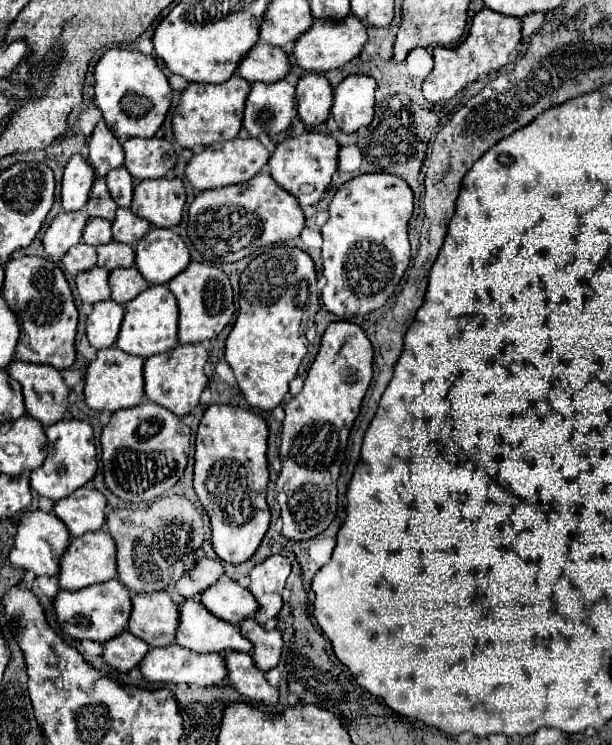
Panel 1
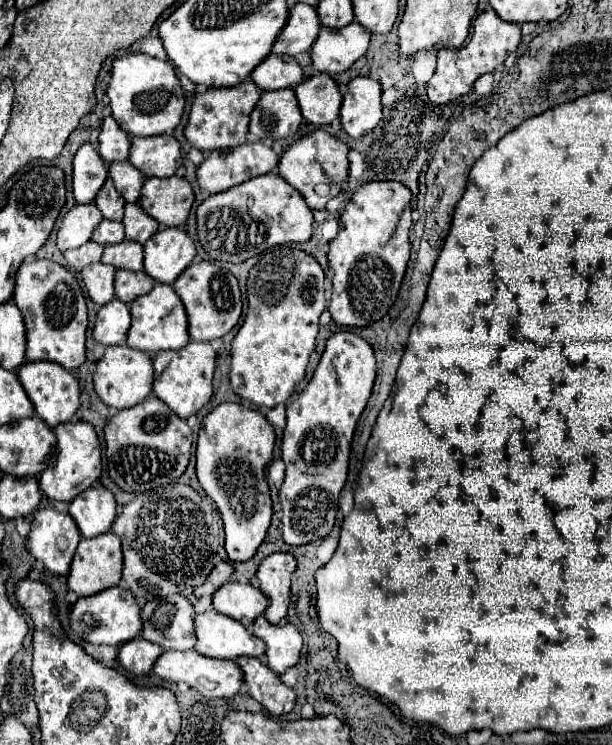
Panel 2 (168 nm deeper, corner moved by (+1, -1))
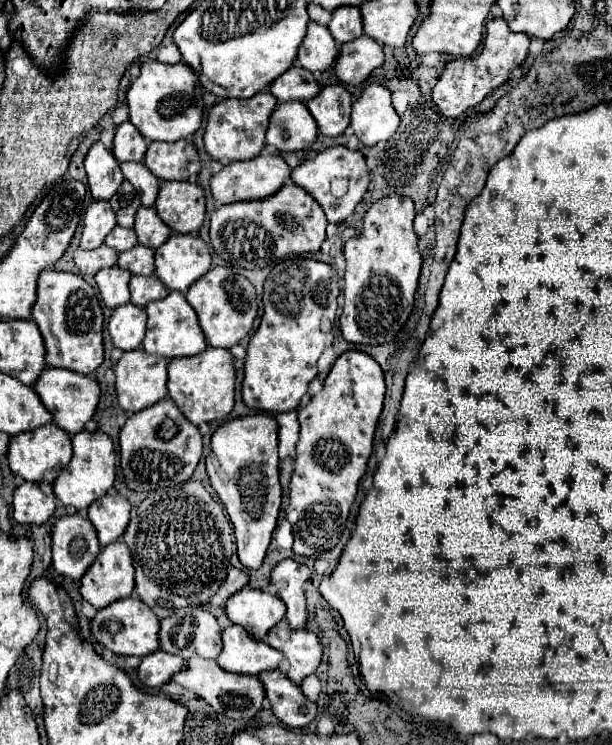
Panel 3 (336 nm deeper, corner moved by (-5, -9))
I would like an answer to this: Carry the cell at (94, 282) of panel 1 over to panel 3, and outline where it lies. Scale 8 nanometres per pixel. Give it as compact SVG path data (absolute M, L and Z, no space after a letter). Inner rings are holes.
M108 267L104 271L98 271L94 277L96 277L96 283L100 287L106 307L116 309L130 301L128 281L130 281L132 273L128 273L126 269L120 269L120 267Z

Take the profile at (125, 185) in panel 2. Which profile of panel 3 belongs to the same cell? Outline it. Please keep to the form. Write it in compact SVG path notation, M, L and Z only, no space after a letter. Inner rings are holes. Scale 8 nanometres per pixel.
M120 163L124 177L140 191L140 201L144 207L152 207L158 197L158 179L144 163Z

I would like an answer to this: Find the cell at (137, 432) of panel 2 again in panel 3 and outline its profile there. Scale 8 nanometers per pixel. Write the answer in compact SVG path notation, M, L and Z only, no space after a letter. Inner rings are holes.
M166 397L126 421L120 431L120 453L126 485L134 491L154 491L156 487L178 485L192 477L202 457L202 435L198 427L180 413L176 403Z

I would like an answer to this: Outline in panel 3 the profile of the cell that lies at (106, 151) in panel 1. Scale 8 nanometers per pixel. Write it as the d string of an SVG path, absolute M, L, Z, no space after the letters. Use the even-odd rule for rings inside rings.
M130 121L122 123L116 129L114 155L118 161L142 161L146 155L146 147L146 139Z

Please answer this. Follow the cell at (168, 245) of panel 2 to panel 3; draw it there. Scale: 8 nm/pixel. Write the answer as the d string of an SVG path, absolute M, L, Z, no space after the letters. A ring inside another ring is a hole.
M172 235L156 249L156 277L168 289L186 293L210 265L210 247L198 235Z

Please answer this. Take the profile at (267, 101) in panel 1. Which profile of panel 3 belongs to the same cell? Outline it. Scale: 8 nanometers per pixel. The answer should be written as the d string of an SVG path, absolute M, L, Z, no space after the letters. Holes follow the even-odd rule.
M300 101L280 103L268 125L266 143L274 145L282 153L310 149L318 137L318 125L310 111Z

